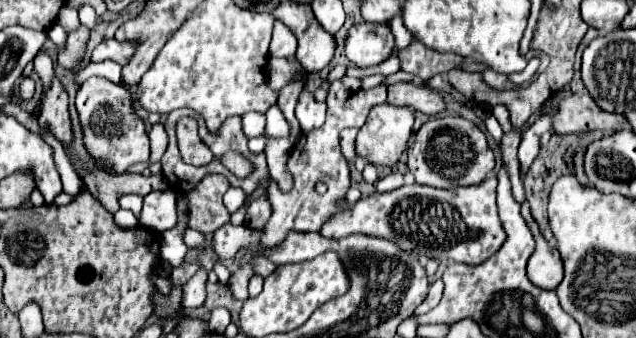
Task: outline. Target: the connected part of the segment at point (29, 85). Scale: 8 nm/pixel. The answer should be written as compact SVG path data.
M23 77L21 85L19 85L19 93L21 93L23 101L31 101L31 97L35 93L35 81L31 77Z

